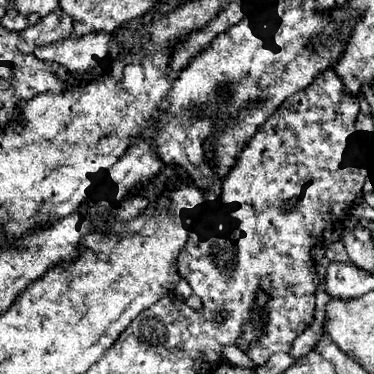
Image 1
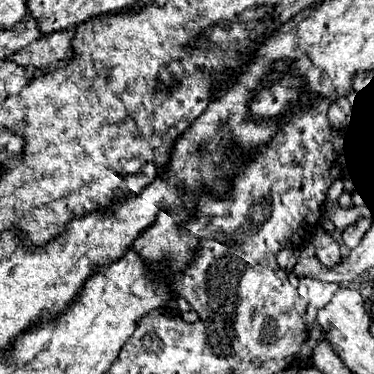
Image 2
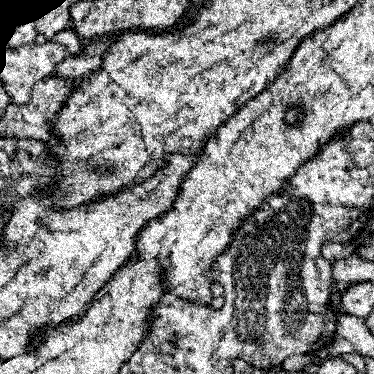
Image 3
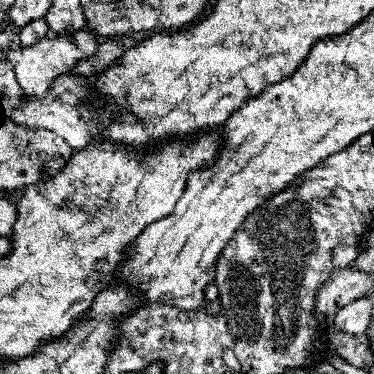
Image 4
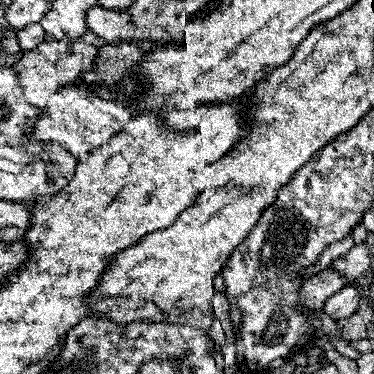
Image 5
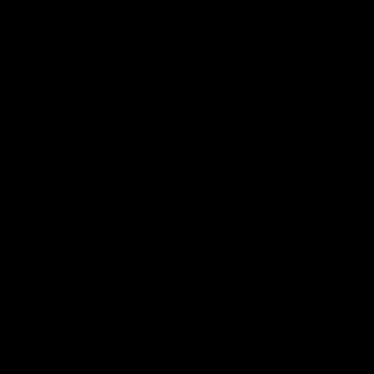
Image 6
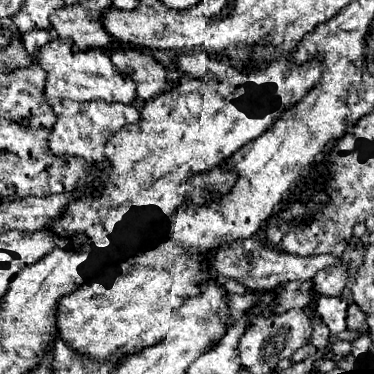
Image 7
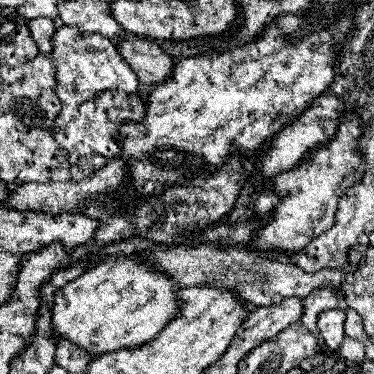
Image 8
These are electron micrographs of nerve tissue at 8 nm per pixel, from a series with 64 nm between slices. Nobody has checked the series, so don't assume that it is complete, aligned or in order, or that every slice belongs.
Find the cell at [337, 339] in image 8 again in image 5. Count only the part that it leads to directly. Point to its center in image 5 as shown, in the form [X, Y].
[340, 307]

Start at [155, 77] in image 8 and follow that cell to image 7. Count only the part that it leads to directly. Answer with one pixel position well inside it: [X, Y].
[151, 78]

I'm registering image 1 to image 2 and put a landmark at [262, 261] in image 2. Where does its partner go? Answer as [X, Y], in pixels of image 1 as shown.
[287, 255]

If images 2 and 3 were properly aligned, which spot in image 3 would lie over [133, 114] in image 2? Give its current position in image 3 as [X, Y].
[166, 121]

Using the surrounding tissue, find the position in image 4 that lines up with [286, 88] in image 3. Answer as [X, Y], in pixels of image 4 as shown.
[297, 86]

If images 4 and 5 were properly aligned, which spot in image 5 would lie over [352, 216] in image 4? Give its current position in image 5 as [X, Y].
[342, 209]

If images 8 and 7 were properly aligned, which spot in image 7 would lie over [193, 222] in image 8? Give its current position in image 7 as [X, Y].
[193, 209]

